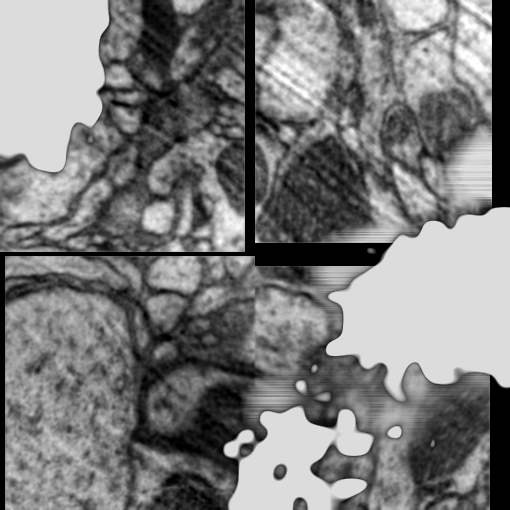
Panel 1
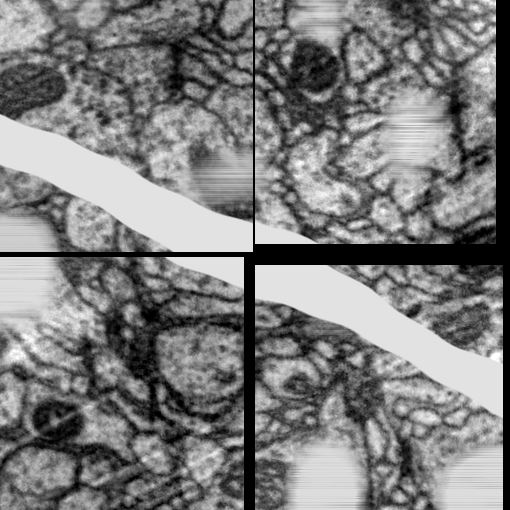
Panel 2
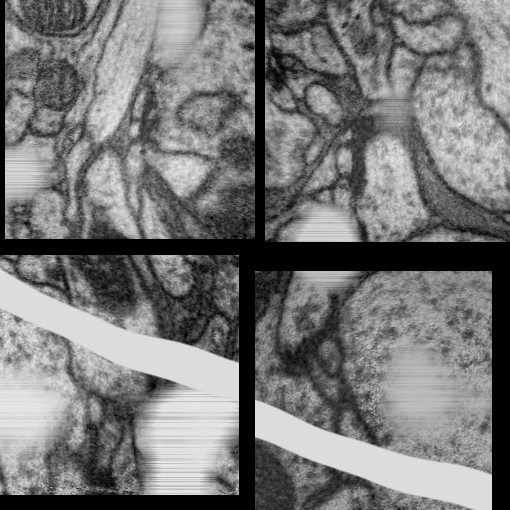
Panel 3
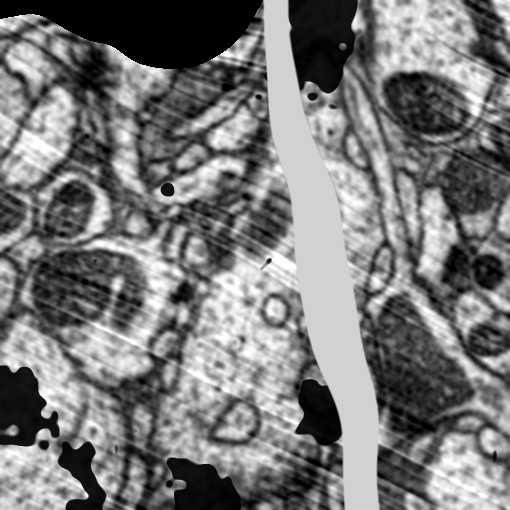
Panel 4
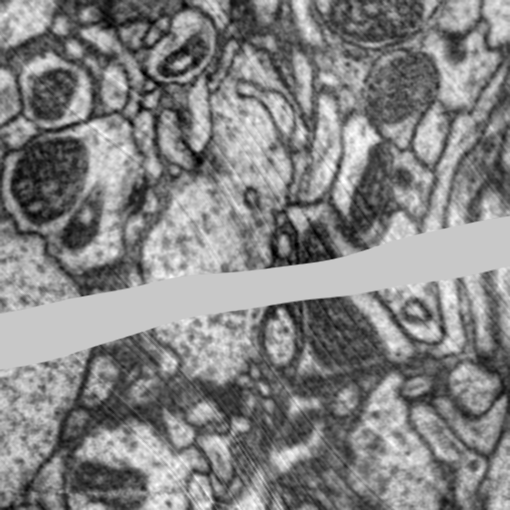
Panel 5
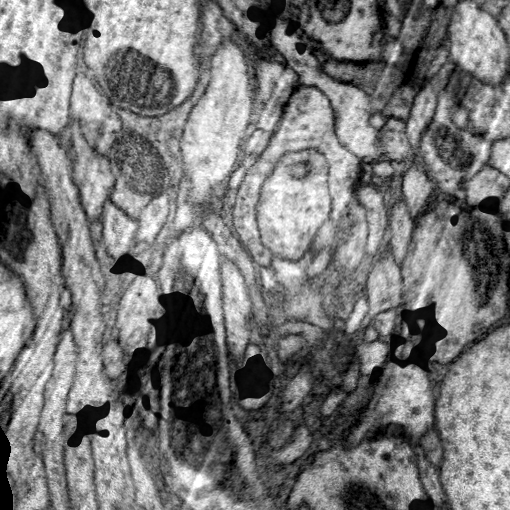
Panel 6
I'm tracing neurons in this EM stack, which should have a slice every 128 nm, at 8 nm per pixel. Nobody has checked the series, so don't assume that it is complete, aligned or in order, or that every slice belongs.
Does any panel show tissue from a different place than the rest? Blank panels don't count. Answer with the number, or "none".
2

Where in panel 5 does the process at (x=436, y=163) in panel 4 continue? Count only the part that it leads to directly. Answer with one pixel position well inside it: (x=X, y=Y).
(x=346, y=104)

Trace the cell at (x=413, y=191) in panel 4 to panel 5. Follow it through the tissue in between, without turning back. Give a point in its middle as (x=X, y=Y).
(x=325, y=149)

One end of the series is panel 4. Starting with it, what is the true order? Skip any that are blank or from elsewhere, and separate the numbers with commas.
4, 5, 6, 3, 1

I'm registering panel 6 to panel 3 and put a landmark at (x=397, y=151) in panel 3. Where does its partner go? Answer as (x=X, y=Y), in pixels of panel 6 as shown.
(x=466, y=250)

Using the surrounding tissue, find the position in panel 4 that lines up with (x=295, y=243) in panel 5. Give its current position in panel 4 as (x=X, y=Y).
(x=373, y=331)

